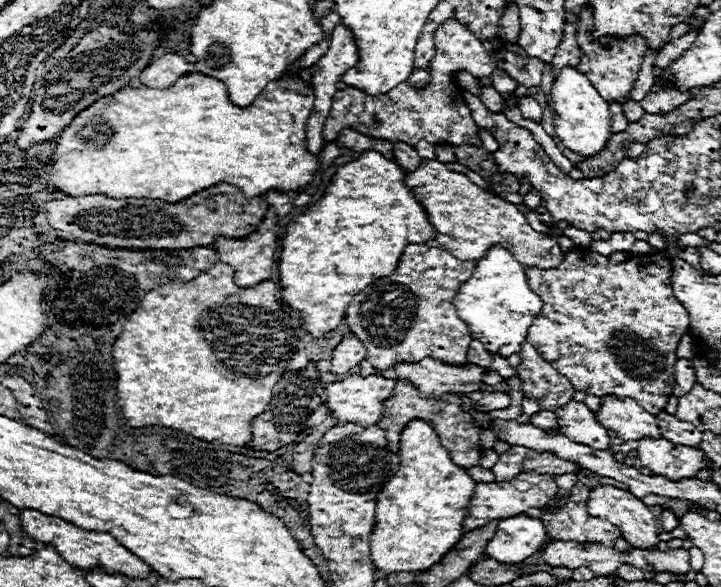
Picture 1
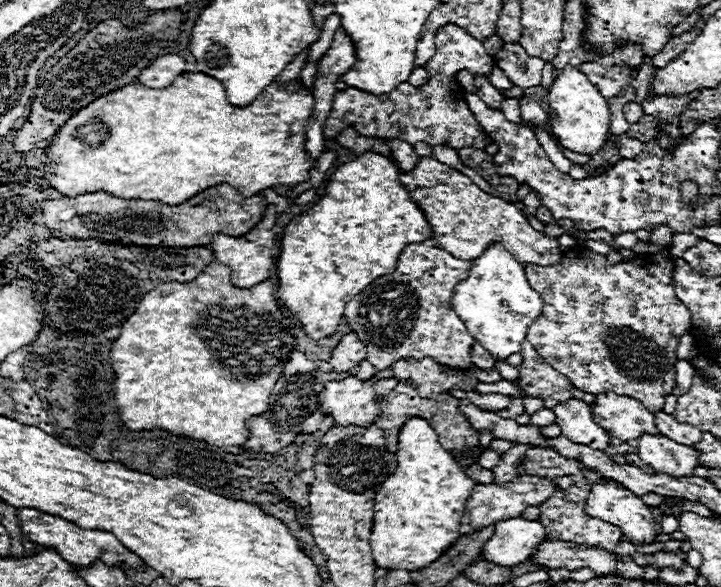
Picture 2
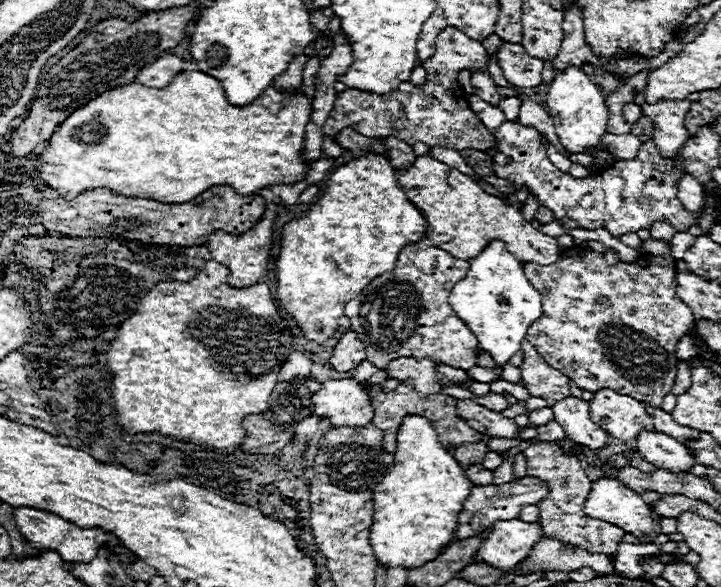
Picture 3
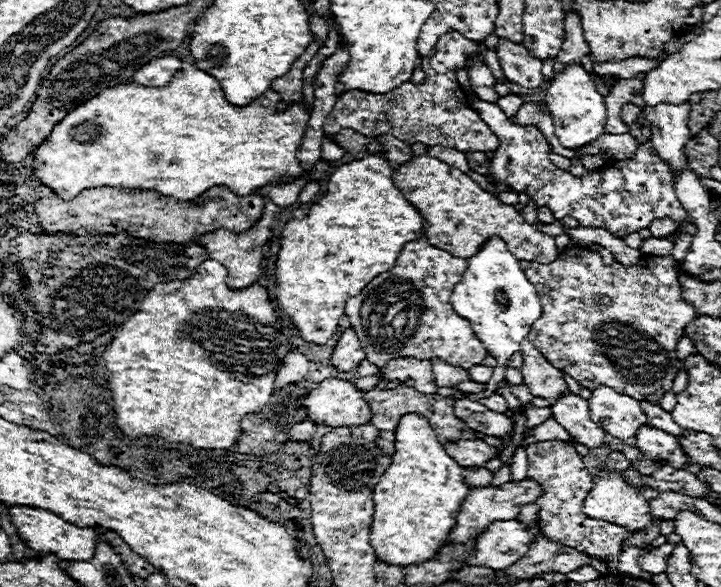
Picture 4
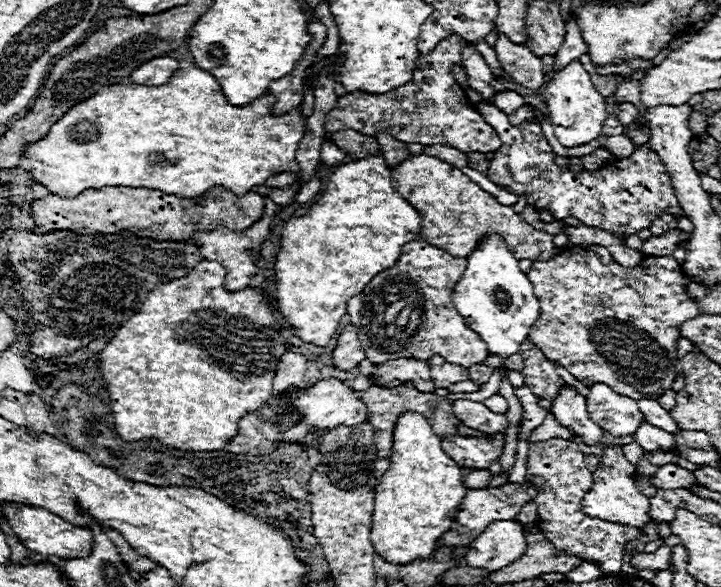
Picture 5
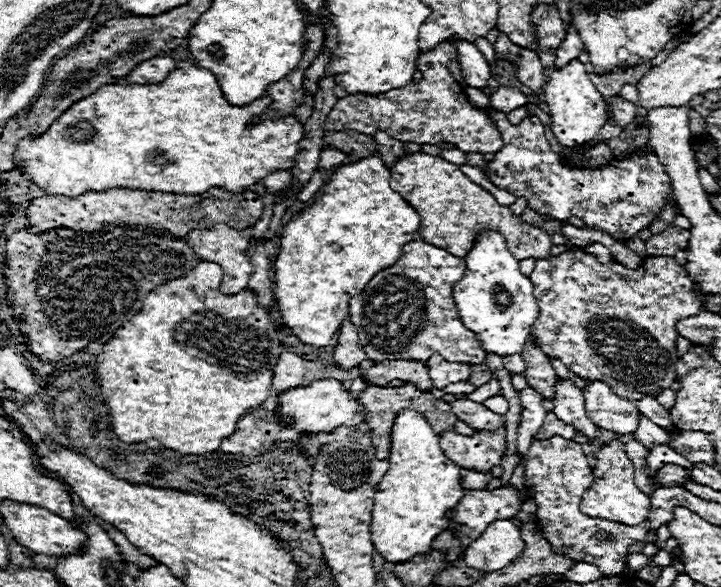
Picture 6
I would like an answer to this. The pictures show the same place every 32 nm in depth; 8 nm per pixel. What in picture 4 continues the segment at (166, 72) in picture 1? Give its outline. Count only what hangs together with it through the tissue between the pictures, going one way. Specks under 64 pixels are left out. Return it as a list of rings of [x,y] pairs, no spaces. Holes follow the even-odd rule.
[[[164,56],[164,58],[152,60],[150,64],[144,64],[142,68],[138,68],[132,80],[142,86],[166,86],[172,80],[174,72],[178,70],[182,70],[182,62],[174,56]]]

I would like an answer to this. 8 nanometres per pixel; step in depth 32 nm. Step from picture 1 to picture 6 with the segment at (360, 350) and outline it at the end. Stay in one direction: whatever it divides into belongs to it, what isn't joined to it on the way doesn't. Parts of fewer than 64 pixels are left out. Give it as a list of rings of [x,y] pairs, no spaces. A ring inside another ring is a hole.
[[[346,320],[340,328],[340,338],[338,338],[338,346],[334,350],[334,362],[340,366],[340,368],[354,368],[358,366],[362,360],[366,360],[366,352],[364,348],[360,346],[360,340],[358,340],[358,332],[354,330],[354,324],[350,320]]]

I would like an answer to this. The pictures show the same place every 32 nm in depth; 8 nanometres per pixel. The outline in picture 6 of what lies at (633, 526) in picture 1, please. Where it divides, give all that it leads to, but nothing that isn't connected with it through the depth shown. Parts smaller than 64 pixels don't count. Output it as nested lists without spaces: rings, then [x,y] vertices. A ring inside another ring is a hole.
[[[618,438],[602,444],[600,452],[596,454],[594,478],[596,478],[594,484],[582,494],[582,502],[580,502],[580,510],[586,516],[614,520],[614,522],[622,522],[622,524],[630,524],[630,526],[636,526],[636,524],[648,520],[650,496],[636,488],[634,464],[630,462],[630,458],[624,450],[624,444]]]

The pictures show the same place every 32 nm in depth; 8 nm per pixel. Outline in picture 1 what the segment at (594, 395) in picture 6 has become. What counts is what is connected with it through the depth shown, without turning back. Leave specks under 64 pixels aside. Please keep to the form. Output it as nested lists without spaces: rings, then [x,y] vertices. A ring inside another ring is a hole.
[[[602,396],[602,406],[594,414],[596,420],[616,434],[620,440],[640,440],[642,436],[658,438],[660,430],[656,426],[656,416],[646,412],[636,400],[632,398],[616,398],[616,396]]]

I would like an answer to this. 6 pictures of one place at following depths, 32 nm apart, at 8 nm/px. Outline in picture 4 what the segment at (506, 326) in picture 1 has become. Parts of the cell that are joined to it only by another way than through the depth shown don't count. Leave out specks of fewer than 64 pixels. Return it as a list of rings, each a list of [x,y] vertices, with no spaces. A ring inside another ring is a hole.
[[[500,236],[486,240],[484,246],[468,258],[468,268],[462,280],[454,286],[450,302],[454,304],[454,310],[468,320],[474,334],[484,342],[488,354],[498,360],[498,366],[504,366],[514,352],[520,352],[520,344],[530,326],[542,314],[534,286],[528,282],[520,262],[508,252],[506,242]]]

